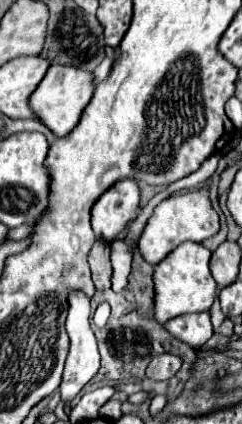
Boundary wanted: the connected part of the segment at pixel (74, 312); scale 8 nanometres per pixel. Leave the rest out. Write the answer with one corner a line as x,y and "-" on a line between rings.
73,292
69,296
69,316
65,322
67,334
71,338
71,350
67,356
67,364
65,364
65,372
63,372
63,382
59,386
61,400
69,407
72,400
83,390
85,384
91,382
91,378
97,374
99,370
99,352
97,352
97,342
93,336
93,330
89,326
89,298
83,296
81,292

